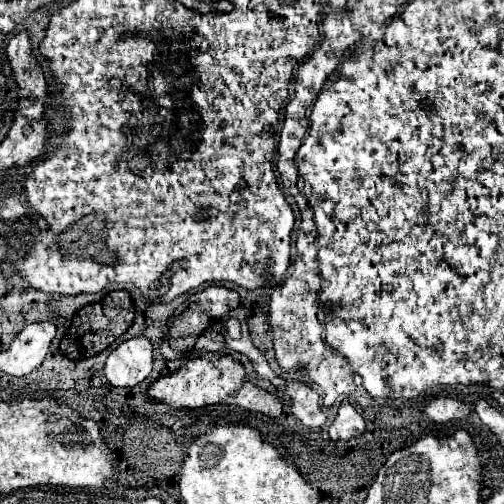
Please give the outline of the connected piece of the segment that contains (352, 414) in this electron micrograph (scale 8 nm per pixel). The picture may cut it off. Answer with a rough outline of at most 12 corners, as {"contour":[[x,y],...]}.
{"contour":[[343,401],[329,427],[333,441],[359,437],[363,417]]}

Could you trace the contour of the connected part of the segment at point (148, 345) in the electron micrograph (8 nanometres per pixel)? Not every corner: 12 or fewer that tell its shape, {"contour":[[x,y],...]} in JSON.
{"contour":[[133,337],[113,349],[105,377],[135,387],[153,371],[153,343]]}

